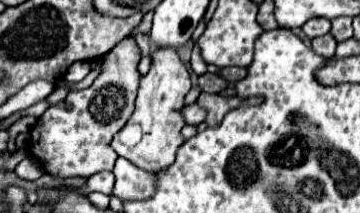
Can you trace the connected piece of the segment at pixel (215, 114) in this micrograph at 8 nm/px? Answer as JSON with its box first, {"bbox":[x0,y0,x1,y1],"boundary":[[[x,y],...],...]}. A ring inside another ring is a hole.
{"bbox":[196,93,260,127],"boundary":[[[200,93],[196,103],[206,109],[206,125],[216,127],[216,125],[220,125],[220,121],[224,119],[224,115],[228,111],[232,111],[232,109],[236,109],[240,105],[258,105],[260,99],[256,99],[256,97],[240,99],[240,97],[222,97],[222,95]]]}

